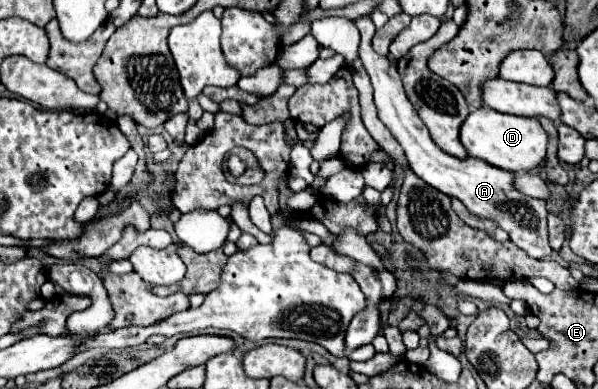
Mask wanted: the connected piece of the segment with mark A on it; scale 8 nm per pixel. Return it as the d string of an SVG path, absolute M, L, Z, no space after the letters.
M359 17L355 19L355 25L361 33L361 45L359 45L359 59L363 61L365 71L371 77L373 89L375 89L375 107L377 115L383 121L383 125L393 133L393 137L399 141L399 145L405 151L407 163L411 171L423 179L427 185L435 187L437 191L445 193L447 197L459 199L473 215L493 219L499 223L511 237L515 245L519 245L529 257L533 259L543 259L551 255L549 247L549 237L547 237L547 209L543 199L531 199L513 189L513 173L507 173L503 169L497 169L493 165L487 165L481 159L467 157L467 159L457 159L443 149L439 149L433 139L429 137L427 127L421 123L417 111L413 109L411 101L407 99L403 91L401 77L397 73L397 67L391 63L389 57L379 55L371 47L371 39L375 33L375 25L371 17Z

